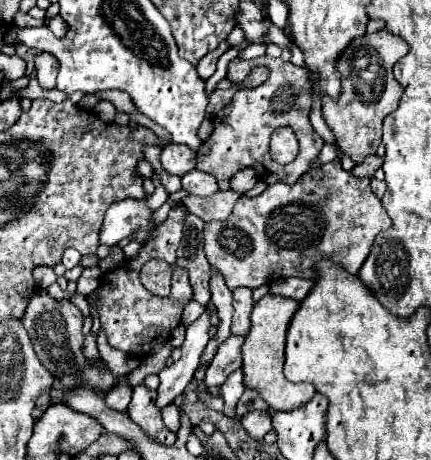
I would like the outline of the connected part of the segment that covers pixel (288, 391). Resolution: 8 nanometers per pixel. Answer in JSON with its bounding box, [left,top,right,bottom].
[242,296,314,410]

